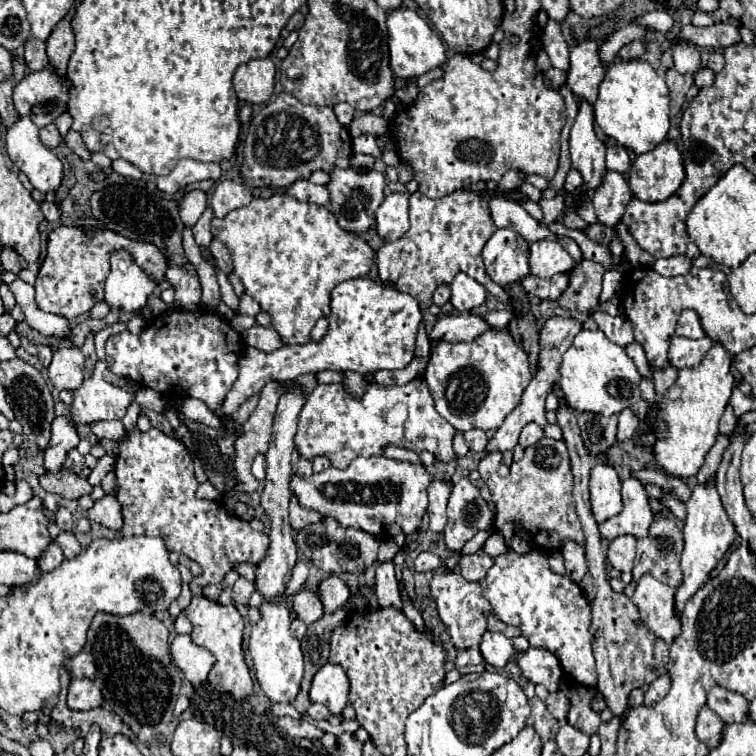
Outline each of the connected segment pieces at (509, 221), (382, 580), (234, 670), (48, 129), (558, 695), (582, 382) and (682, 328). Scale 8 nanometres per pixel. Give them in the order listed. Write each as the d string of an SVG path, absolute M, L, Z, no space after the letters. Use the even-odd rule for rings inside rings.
M494 198L490 202L490 214L498 228L510 228L518 232L528 244L536 240L558 240L554 232L548 230L548 226L534 220L518 202L510 202L504 198Z
M394 560L378 562L374 590L376 590L380 606L396 604L398 608L402 608L402 600L400 600L400 592L398 592L398 580L394 574Z
M196 596L192 598L190 606L186 608L186 614L194 626L192 630L192 640L210 650L212 656L216 658L216 664L212 666L210 674L208 674L208 682L222 686L226 692L230 692L234 698L238 700L246 700L252 696L252 676L250 676L250 668L244 660L244 652L242 652L242 634L244 634L244 620L240 616L240 612L236 610L234 604L218 604L214 600L208 600L206 596Z
M48 124L48 126L44 126L40 130L40 140L42 140L44 146L54 148L54 146L58 146L62 142L62 136L60 136L60 132L58 132L58 128L54 124Z
M562 690L550 694L548 700L546 700L546 706L552 712L552 716L556 716L558 720L566 720L568 710L570 710L570 702L568 702L568 698L566 698L566 694Z
M580 330L572 346L566 350L558 368L560 388L570 408L578 412L594 412L612 416L640 400L640 380L634 362L626 356L624 348L610 342L600 330Z
M684 310L680 314L680 320L678 320L678 326L676 326L676 334L678 336L684 336L684 338L704 338L704 330L700 326L700 320L698 320L698 314L694 310Z

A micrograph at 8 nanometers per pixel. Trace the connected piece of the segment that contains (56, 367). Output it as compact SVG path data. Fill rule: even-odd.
M60 348L48 366L56 390L76 390L84 382L84 356L80 348Z

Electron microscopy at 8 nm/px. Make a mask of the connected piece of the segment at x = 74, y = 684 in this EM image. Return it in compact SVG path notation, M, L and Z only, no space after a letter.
M72 678L68 686L68 706L72 710L92 710L102 704L100 690L88 678Z

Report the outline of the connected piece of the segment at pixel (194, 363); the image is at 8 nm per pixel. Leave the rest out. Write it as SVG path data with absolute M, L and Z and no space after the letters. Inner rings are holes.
M170 310L168 314L158 316L154 322L150 322L140 334L122 332L110 336L106 342L106 362L116 376L130 378L140 386L148 386L168 400L194 396L204 400L209 410L215 412L232 388L232 384L236 382L240 350L242 336L232 328L230 322L226 322L218 314L208 310Z

